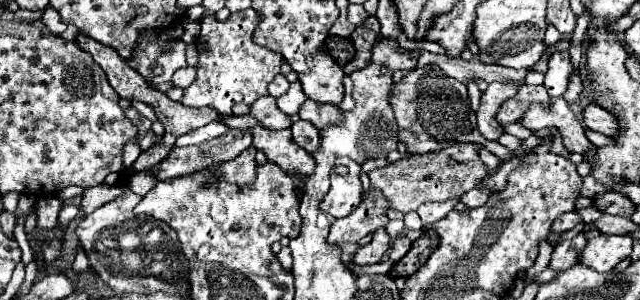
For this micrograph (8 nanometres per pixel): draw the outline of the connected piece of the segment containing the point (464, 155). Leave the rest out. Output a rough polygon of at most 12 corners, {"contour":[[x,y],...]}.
{"contour":[[473,143],[369,175],[391,209],[461,197],[487,177]]}

